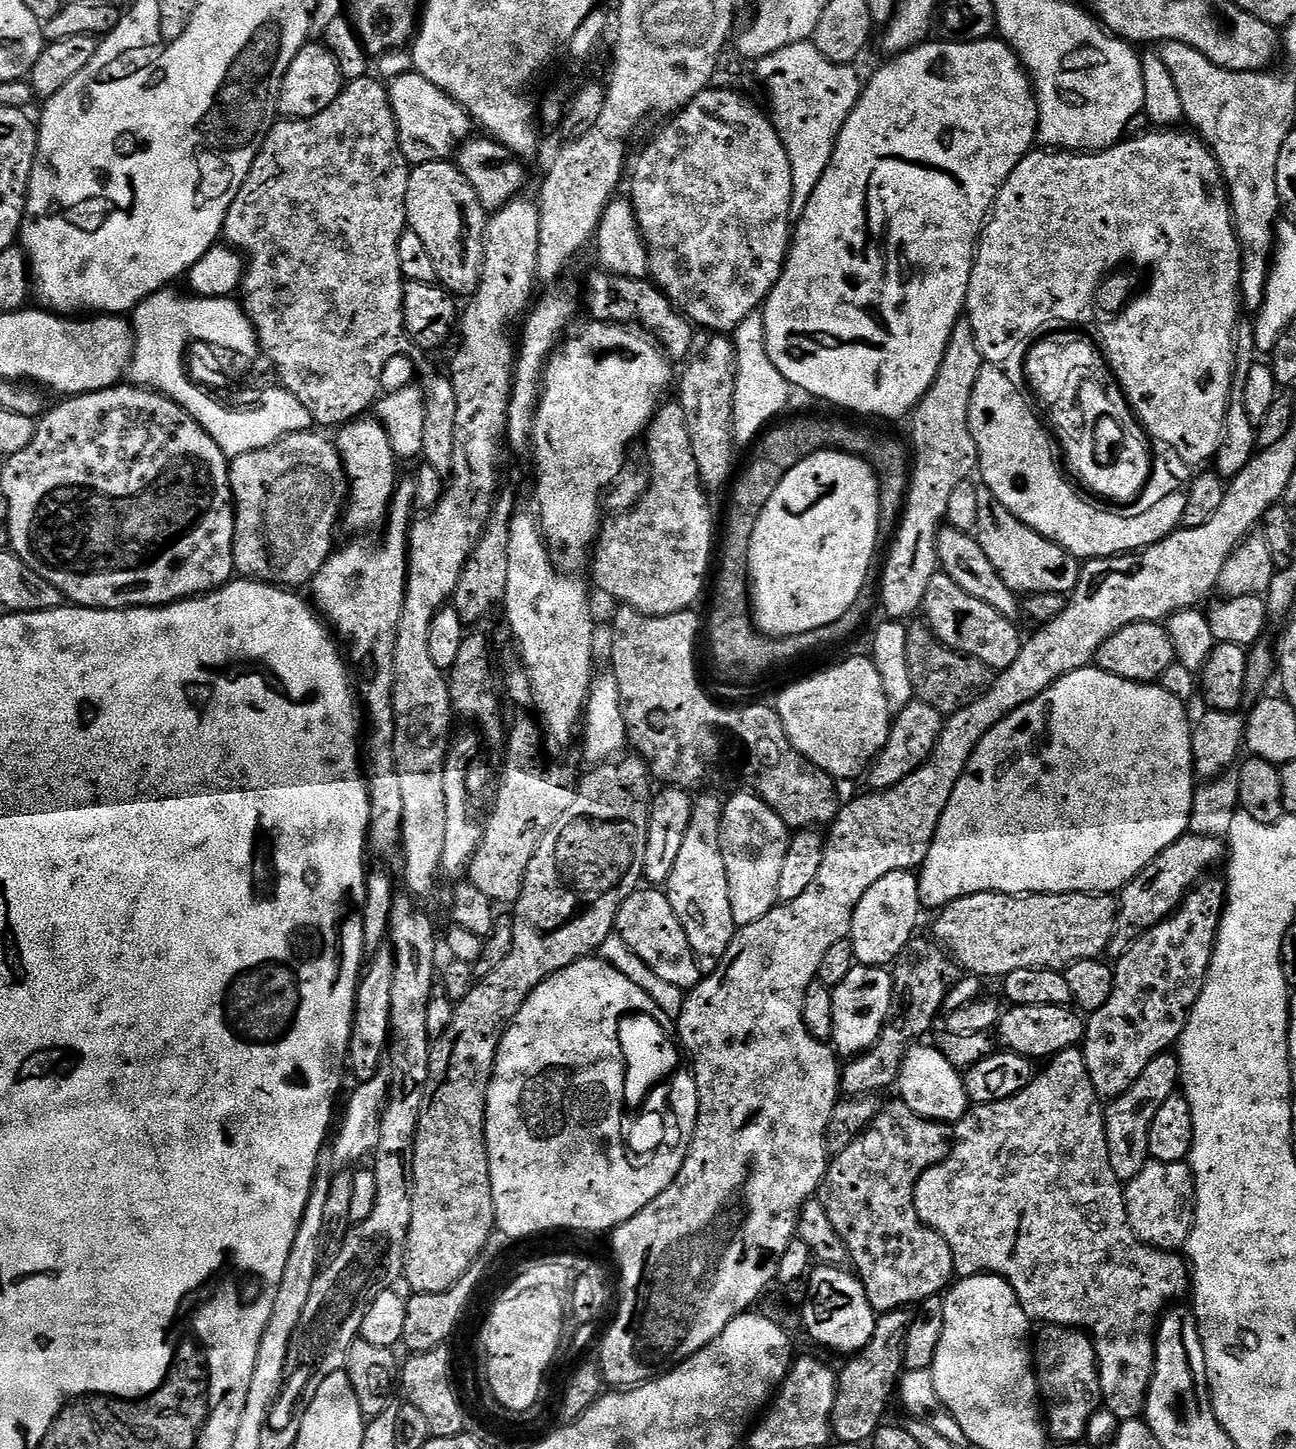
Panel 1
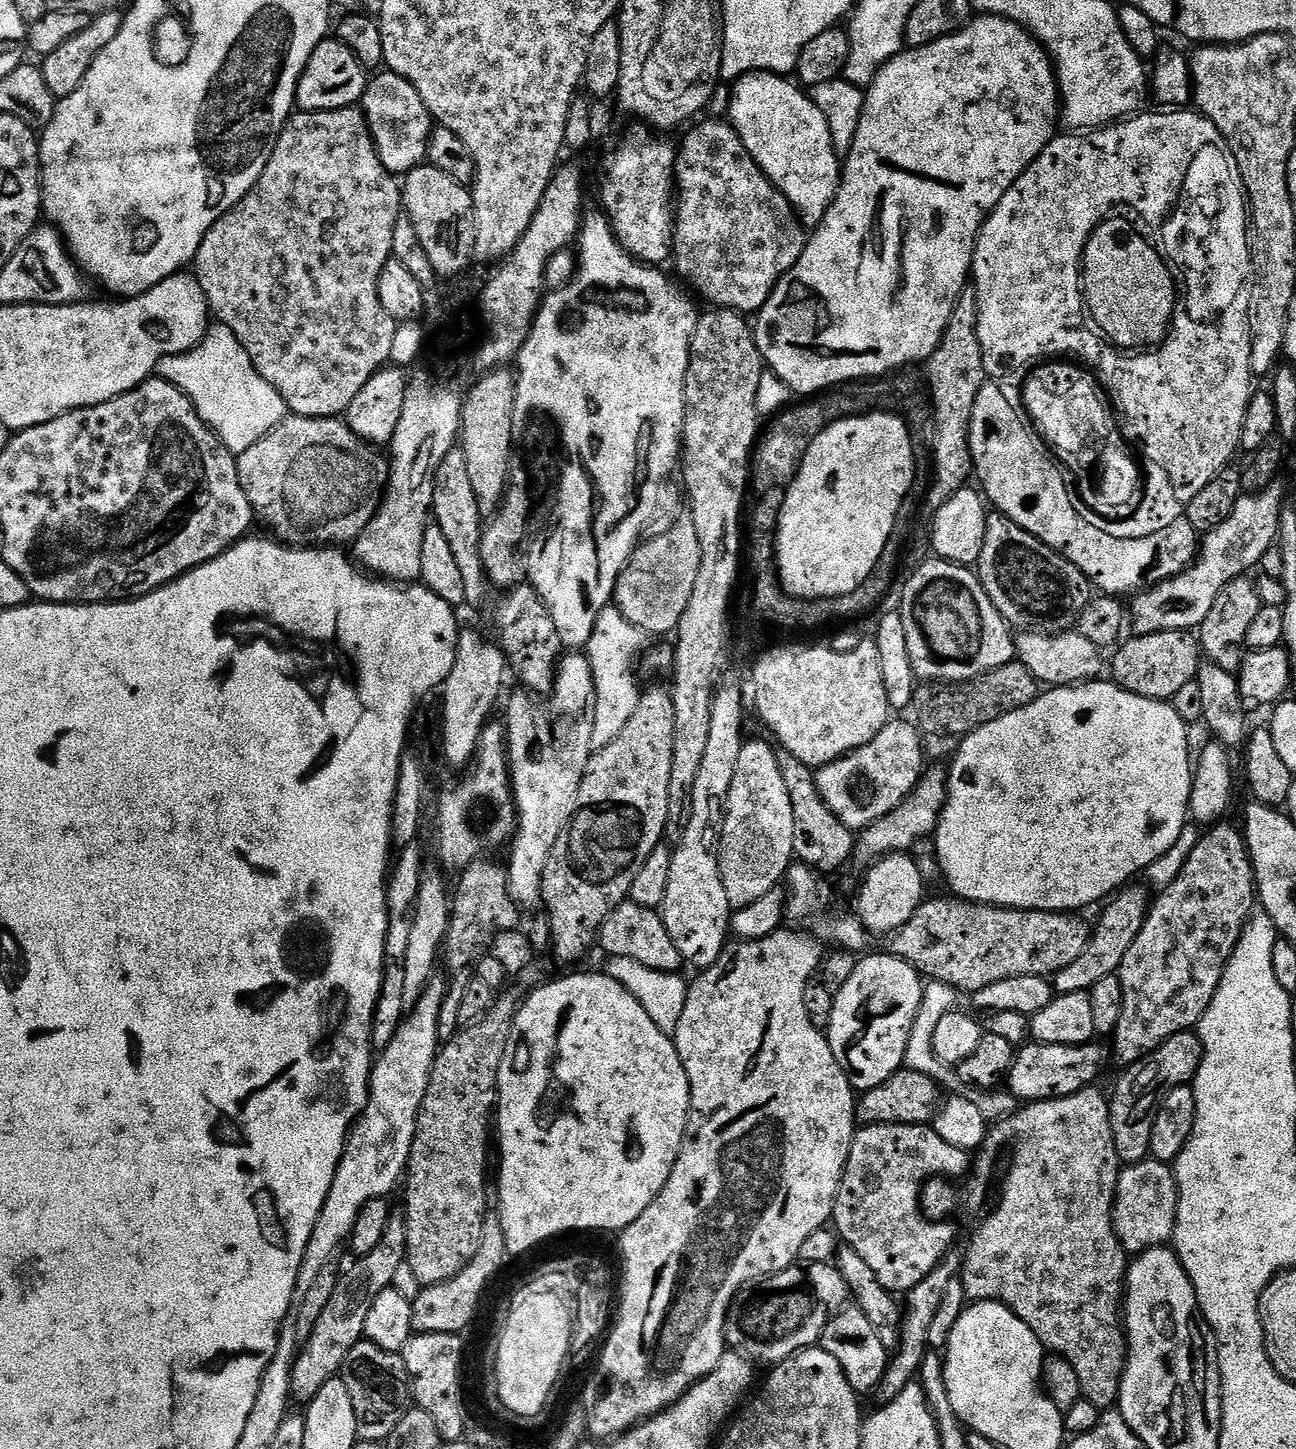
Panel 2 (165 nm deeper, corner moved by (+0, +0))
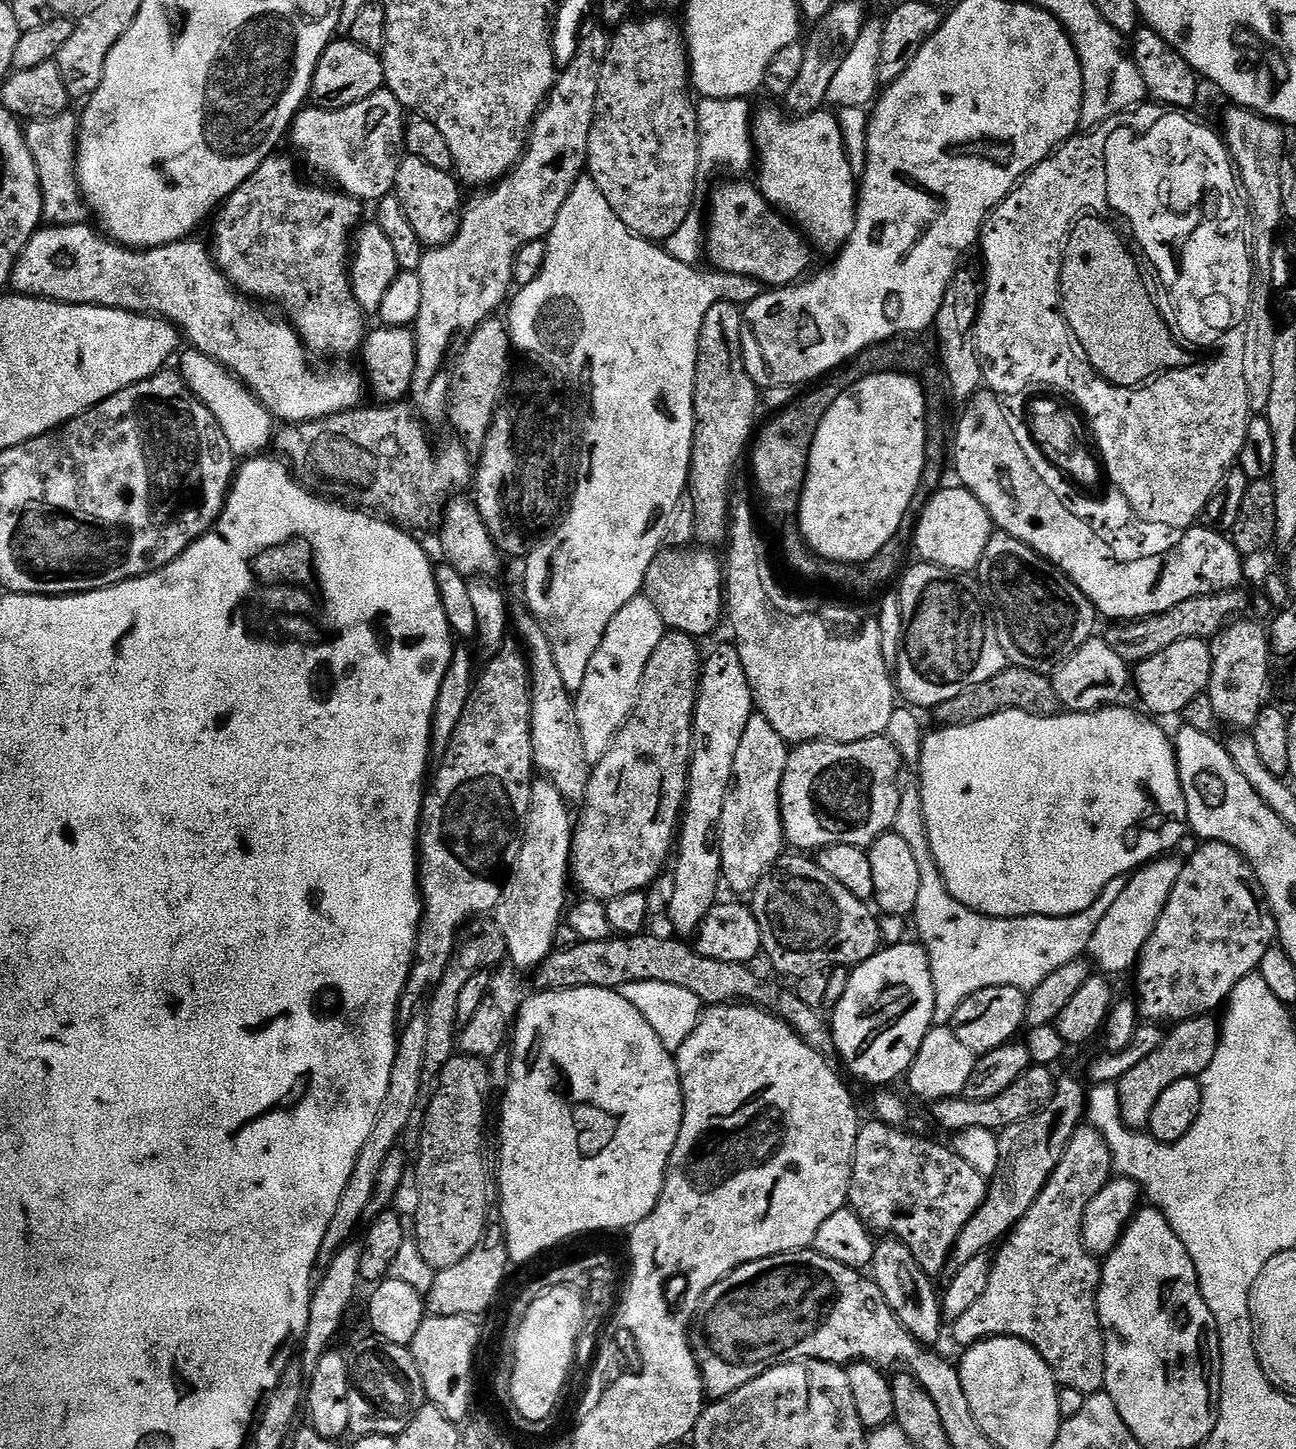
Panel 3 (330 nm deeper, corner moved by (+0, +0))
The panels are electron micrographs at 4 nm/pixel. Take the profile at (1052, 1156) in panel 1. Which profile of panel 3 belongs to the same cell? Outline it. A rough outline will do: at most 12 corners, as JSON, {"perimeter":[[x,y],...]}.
{"perimeter":[[1091,1126],[999,1245],[963,1346],[1024,1340],[1103,1389],[1102,1264],[1082,1222],[1113,1179]]}

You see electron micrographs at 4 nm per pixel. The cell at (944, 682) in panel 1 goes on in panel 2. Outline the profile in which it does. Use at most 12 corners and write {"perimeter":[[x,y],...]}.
{"perimeter":[[1019,662],[955,686],[920,686],[911,715],[925,737],[963,738],[1030,702]]}

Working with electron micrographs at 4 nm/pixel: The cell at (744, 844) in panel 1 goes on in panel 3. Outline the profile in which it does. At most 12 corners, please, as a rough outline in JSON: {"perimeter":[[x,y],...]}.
{"perimeter":[[746,724],[718,833],[722,880],[755,892],[786,841],[789,751]]}

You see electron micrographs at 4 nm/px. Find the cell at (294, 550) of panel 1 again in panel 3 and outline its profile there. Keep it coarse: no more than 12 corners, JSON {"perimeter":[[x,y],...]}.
{"perimeter":[[411,403],[281,427],[309,490],[439,529],[473,483]]}

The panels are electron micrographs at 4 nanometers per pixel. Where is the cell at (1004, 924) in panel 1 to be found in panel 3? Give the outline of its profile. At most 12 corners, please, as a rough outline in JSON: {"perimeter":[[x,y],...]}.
{"perimeter":[[781,859],[751,893],[782,975],[878,951],[877,913],[815,859]]}

